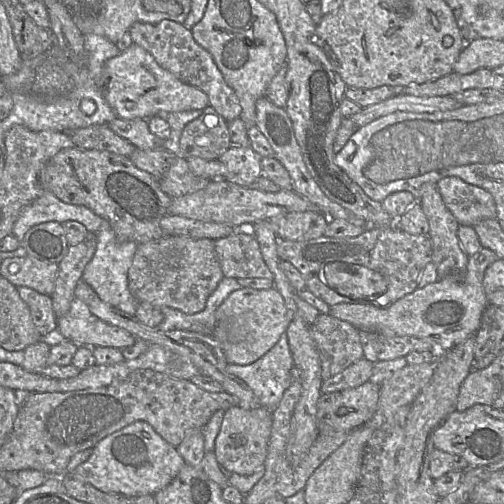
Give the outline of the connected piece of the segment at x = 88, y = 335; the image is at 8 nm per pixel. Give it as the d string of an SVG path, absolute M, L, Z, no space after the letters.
M75 297L69 311L57 319L54 335L88 347L112 347L124 349L132 346L136 338L120 327L102 321L91 313L88 306Z

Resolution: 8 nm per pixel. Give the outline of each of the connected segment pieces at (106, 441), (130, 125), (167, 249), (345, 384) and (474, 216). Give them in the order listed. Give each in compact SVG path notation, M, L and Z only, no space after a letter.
M135 421L100 440L92 448L88 460L72 473L105 493L154 495L177 476L184 464L177 448L156 433L150 424Z
M114 118L107 126L118 136L129 141L135 148L155 149L161 146L161 141L150 132L147 119Z
M164 235L138 244L127 274L128 289L139 302L136 320L155 328L164 319L163 307L185 314L203 310L209 295L224 278L214 242L208 238Z
M365 358L352 363L338 374L322 381L322 394L354 388L370 381L373 366L374 363Z
M445 177L437 183L445 206L461 226L473 227L480 221L496 219L493 197L484 189L458 177Z

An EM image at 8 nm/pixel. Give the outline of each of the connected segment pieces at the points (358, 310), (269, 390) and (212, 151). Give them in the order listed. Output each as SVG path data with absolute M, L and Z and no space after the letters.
M482 247L476 254L469 256L464 273L452 274L423 288L417 288L385 308L373 304L339 303L329 308L329 314L350 323L360 332L379 332L387 336L413 336L427 339L434 343L438 351L447 351L478 331L482 314L489 305L483 287L484 273L497 259L493 251Z
M286 332L256 361L247 365L229 363L226 371L244 381L261 406L273 412L294 376L294 363Z
M208 105L198 118L184 127L179 156L184 159L219 159L231 145L227 121Z

